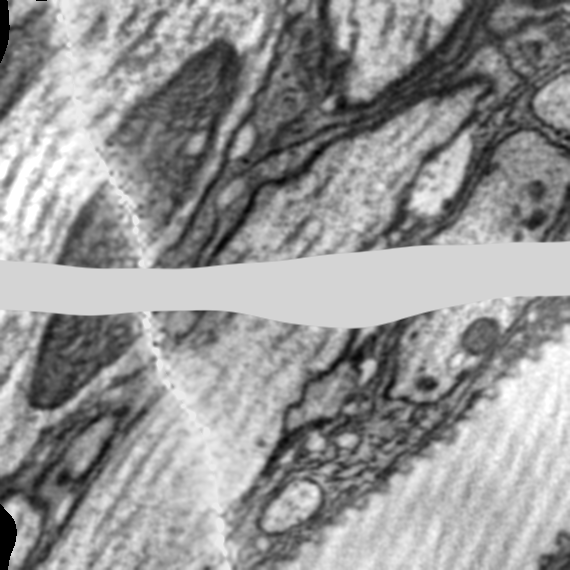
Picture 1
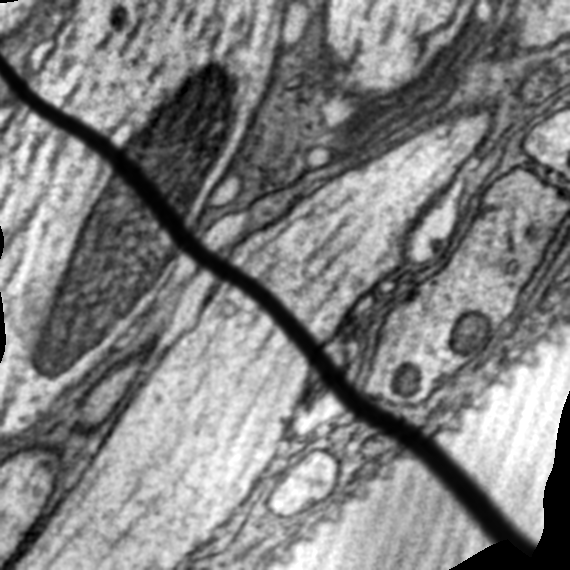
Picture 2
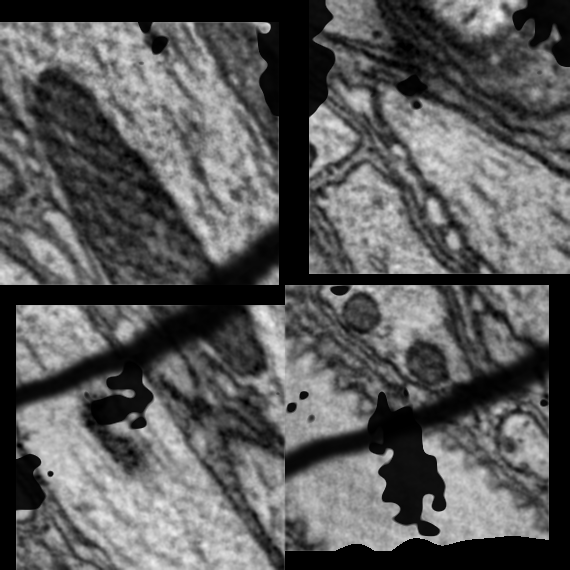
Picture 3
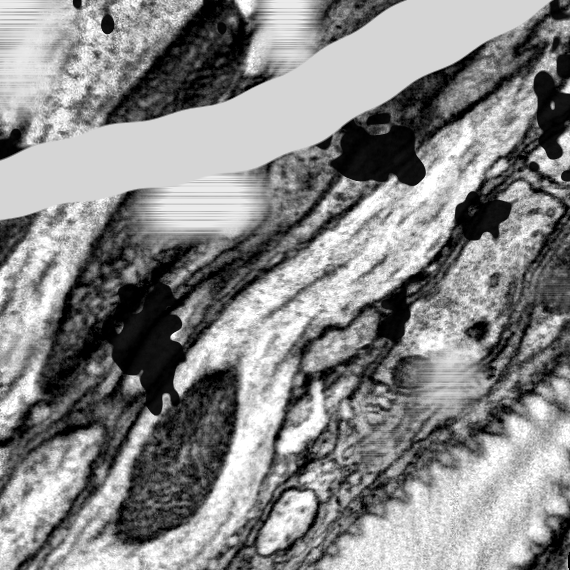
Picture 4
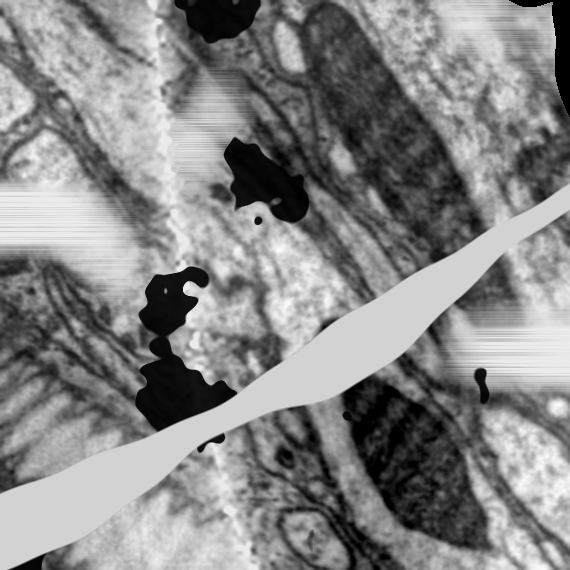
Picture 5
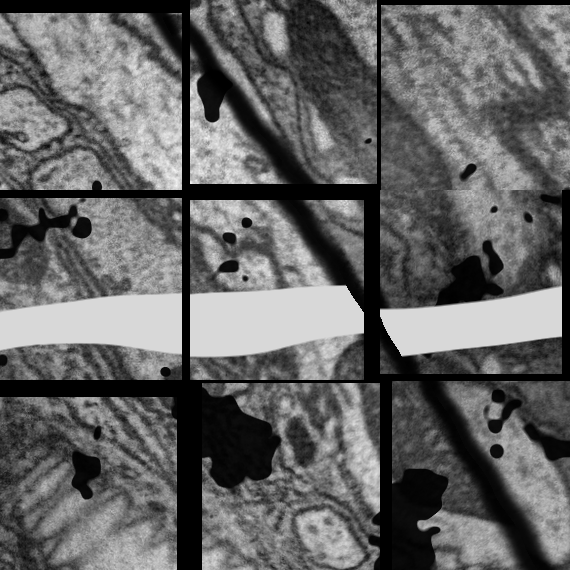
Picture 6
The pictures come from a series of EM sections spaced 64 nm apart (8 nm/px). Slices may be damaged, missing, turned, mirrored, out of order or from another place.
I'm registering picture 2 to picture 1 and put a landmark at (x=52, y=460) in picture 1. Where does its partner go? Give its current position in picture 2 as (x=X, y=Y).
(x=59, y=429)

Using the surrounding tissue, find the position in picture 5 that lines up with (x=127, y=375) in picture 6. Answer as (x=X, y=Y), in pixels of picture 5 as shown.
(x=109, y=327)

